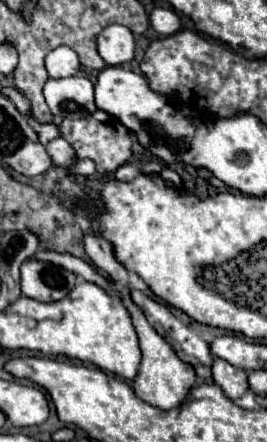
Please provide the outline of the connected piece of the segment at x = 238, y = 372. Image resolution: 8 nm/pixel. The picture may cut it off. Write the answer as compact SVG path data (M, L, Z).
M222 358L214 360L214 364L212 364L212 378L224 390L224 394L230 400L236 400L236 398L244 396L250 390L250 384L246 382L248 374L242 368L236 368L236 366L228 364Z

